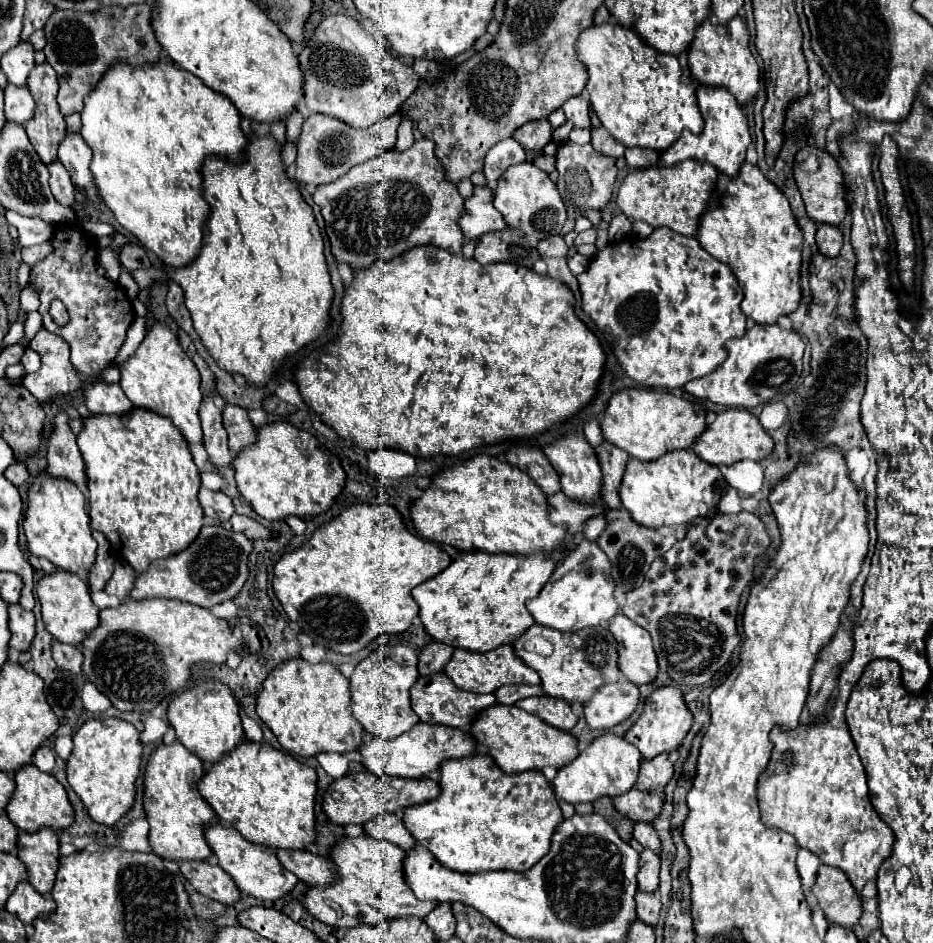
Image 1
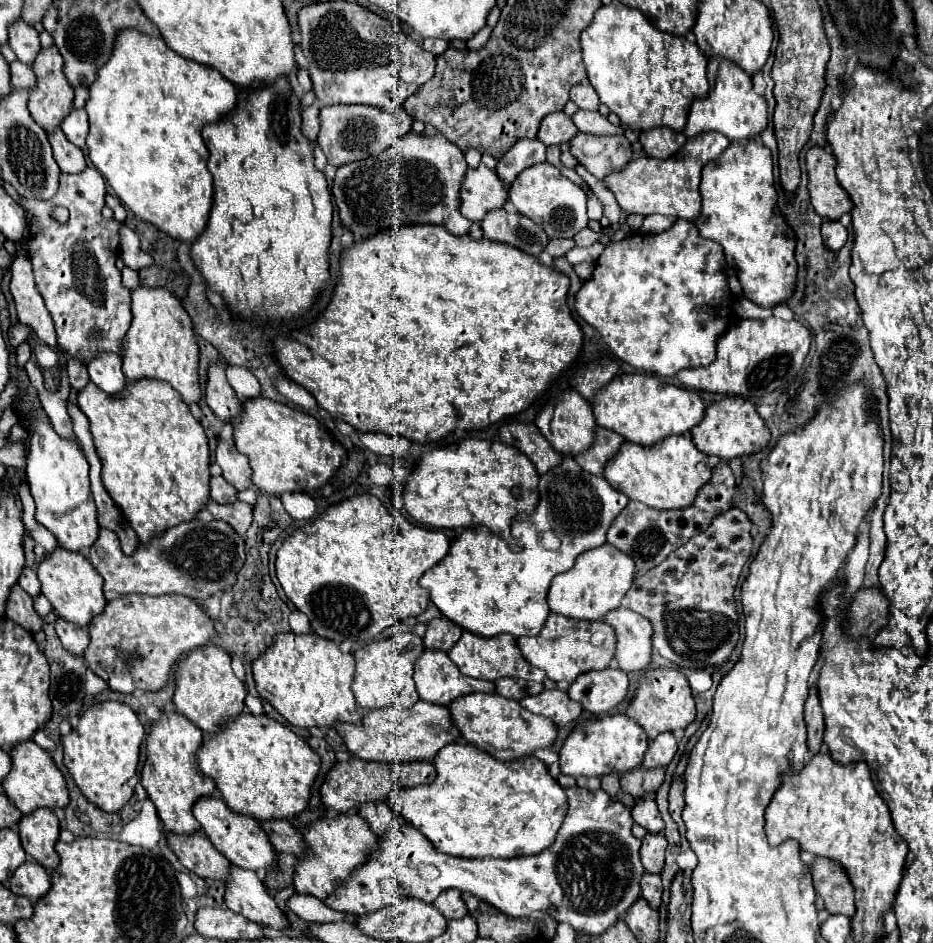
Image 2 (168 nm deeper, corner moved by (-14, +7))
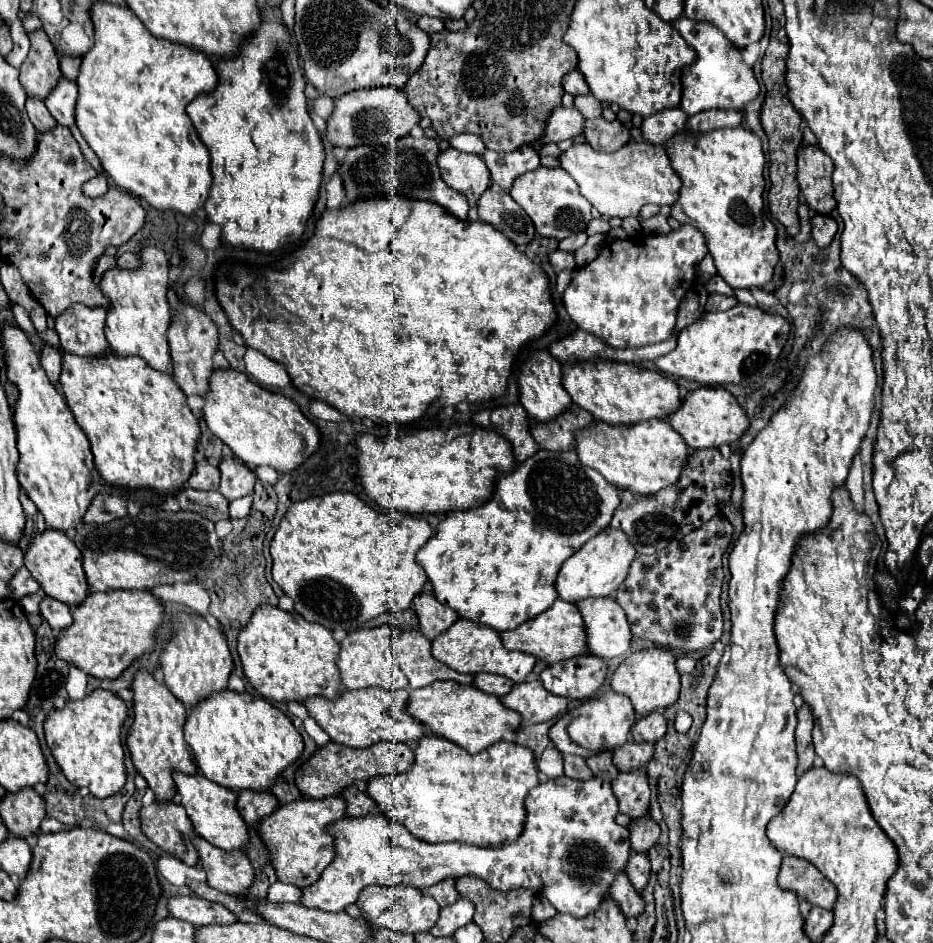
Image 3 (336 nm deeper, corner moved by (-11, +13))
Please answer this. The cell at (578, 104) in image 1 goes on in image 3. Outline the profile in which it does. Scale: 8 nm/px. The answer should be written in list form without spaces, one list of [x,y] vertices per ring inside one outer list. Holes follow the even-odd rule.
[[[570,71],[568,75],[564,75],[562,87],[570,95],[586,95],[586,93],[590,93],[588,83],[584,81],[584,75],[580,71]]]

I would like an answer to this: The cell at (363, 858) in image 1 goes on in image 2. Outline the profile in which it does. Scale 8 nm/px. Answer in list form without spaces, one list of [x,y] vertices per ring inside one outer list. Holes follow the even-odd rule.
[[[339,815],[337,819],[321,819],[301,831],[309,853],[301,859],[295,873],[295,889],[303,895],[327,899],[337,885],[351,879],[353,871],[369,861],[369,857],[381,847],[381,837],[375,835],[369,823],[359,815]]]

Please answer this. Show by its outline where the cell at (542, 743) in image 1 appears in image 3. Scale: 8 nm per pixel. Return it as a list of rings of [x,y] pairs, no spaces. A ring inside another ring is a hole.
[[[436,681],[422,689],[408,691],[406,713],[426,725],[428,731],[440,735],[468,753],[484,751],[488,745],[498,743],[506,731],[516,731],[520,727],[520,715],[504,709],[496,695],[484,693],[474,685],[462,685],[456,681]]]

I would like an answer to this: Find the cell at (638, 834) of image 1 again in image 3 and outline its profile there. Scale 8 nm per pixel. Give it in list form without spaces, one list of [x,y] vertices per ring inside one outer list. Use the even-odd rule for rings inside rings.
[[[644,769],[620,771],[618,777],[612,781],[612,791],[618,799],[620,813],[630,815],[632,819],[648,813],[650,785],[648,785]]]

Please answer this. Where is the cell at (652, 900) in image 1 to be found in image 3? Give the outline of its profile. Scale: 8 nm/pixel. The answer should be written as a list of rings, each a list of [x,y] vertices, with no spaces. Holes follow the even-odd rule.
[[[630,851],[630,859],[626,863],[626,875],[630,879],[630,883],[642,891],[650,879],[650,861],[644,853],[638,853],[638,851]]]

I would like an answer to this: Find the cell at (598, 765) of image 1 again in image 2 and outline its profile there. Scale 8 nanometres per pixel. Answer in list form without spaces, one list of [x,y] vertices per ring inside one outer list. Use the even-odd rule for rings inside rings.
[[[605,715],[595,721],[577,723],[575,731],[569,735],[569,739],[563,743],[559,755],[561,755],[561,773],[571,777],[605,777],[613,771],[623,775],[627,771],[633,771],[641,767],[643,755],[649,747],[647,733],[635,725],[627,715]]]

